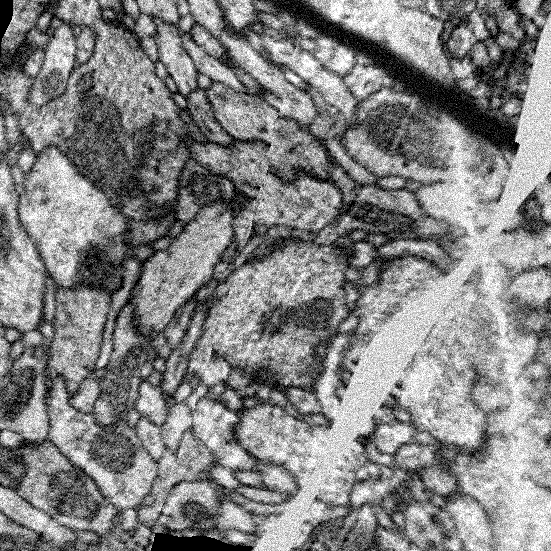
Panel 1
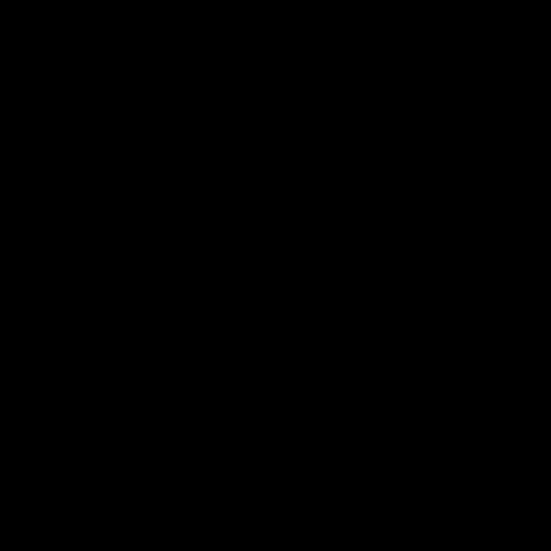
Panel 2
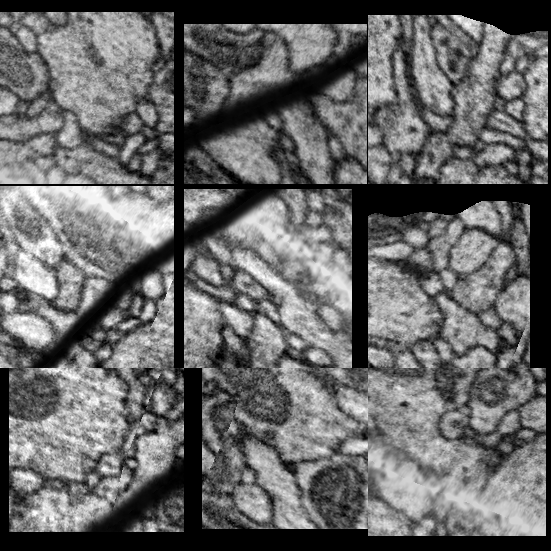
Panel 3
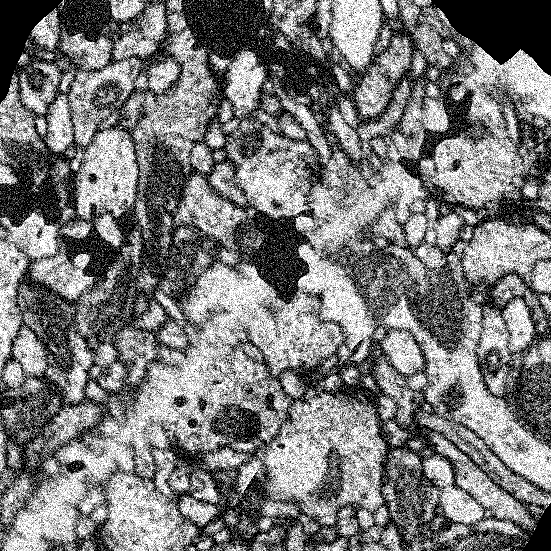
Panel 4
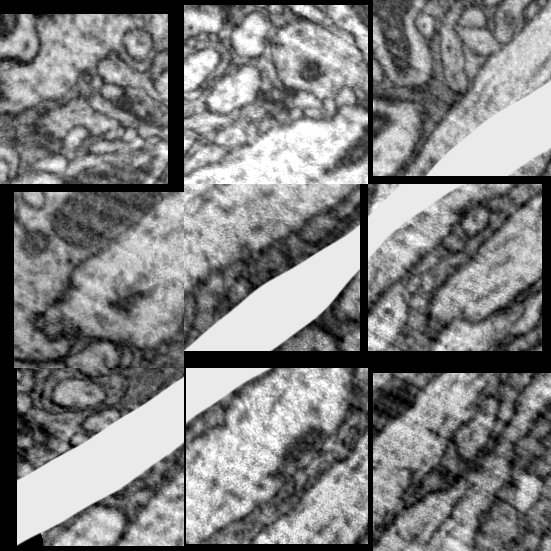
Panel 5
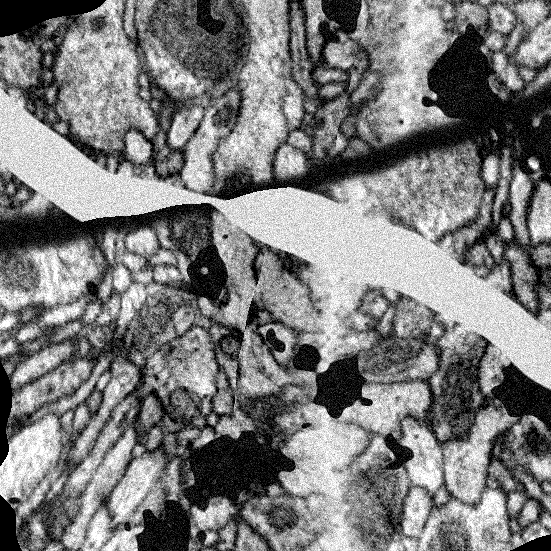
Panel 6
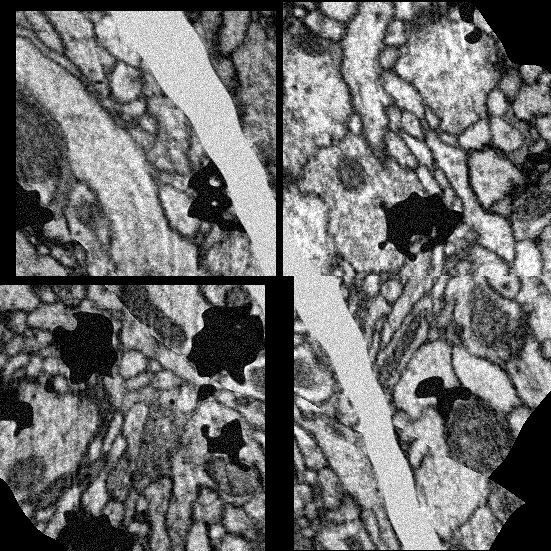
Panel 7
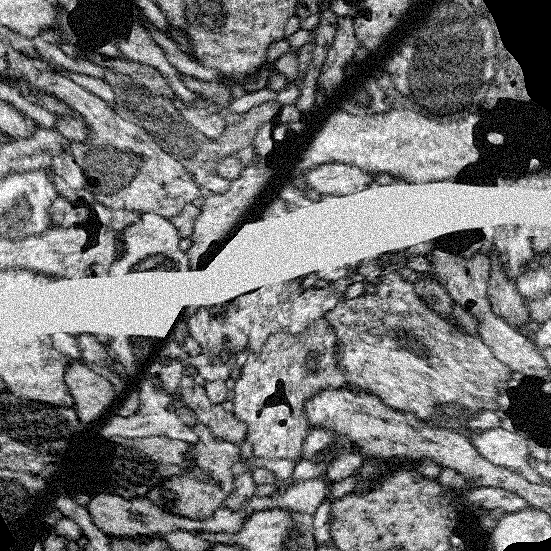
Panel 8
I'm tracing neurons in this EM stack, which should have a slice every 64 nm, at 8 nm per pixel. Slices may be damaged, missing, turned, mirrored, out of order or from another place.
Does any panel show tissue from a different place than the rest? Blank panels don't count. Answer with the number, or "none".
5

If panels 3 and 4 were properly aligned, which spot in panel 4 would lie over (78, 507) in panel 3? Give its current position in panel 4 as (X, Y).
(263, 331)

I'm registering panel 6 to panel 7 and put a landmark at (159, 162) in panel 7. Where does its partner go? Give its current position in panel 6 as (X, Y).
(303, 126)

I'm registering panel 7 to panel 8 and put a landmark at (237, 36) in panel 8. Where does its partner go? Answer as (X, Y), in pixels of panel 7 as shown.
(47, 436)

